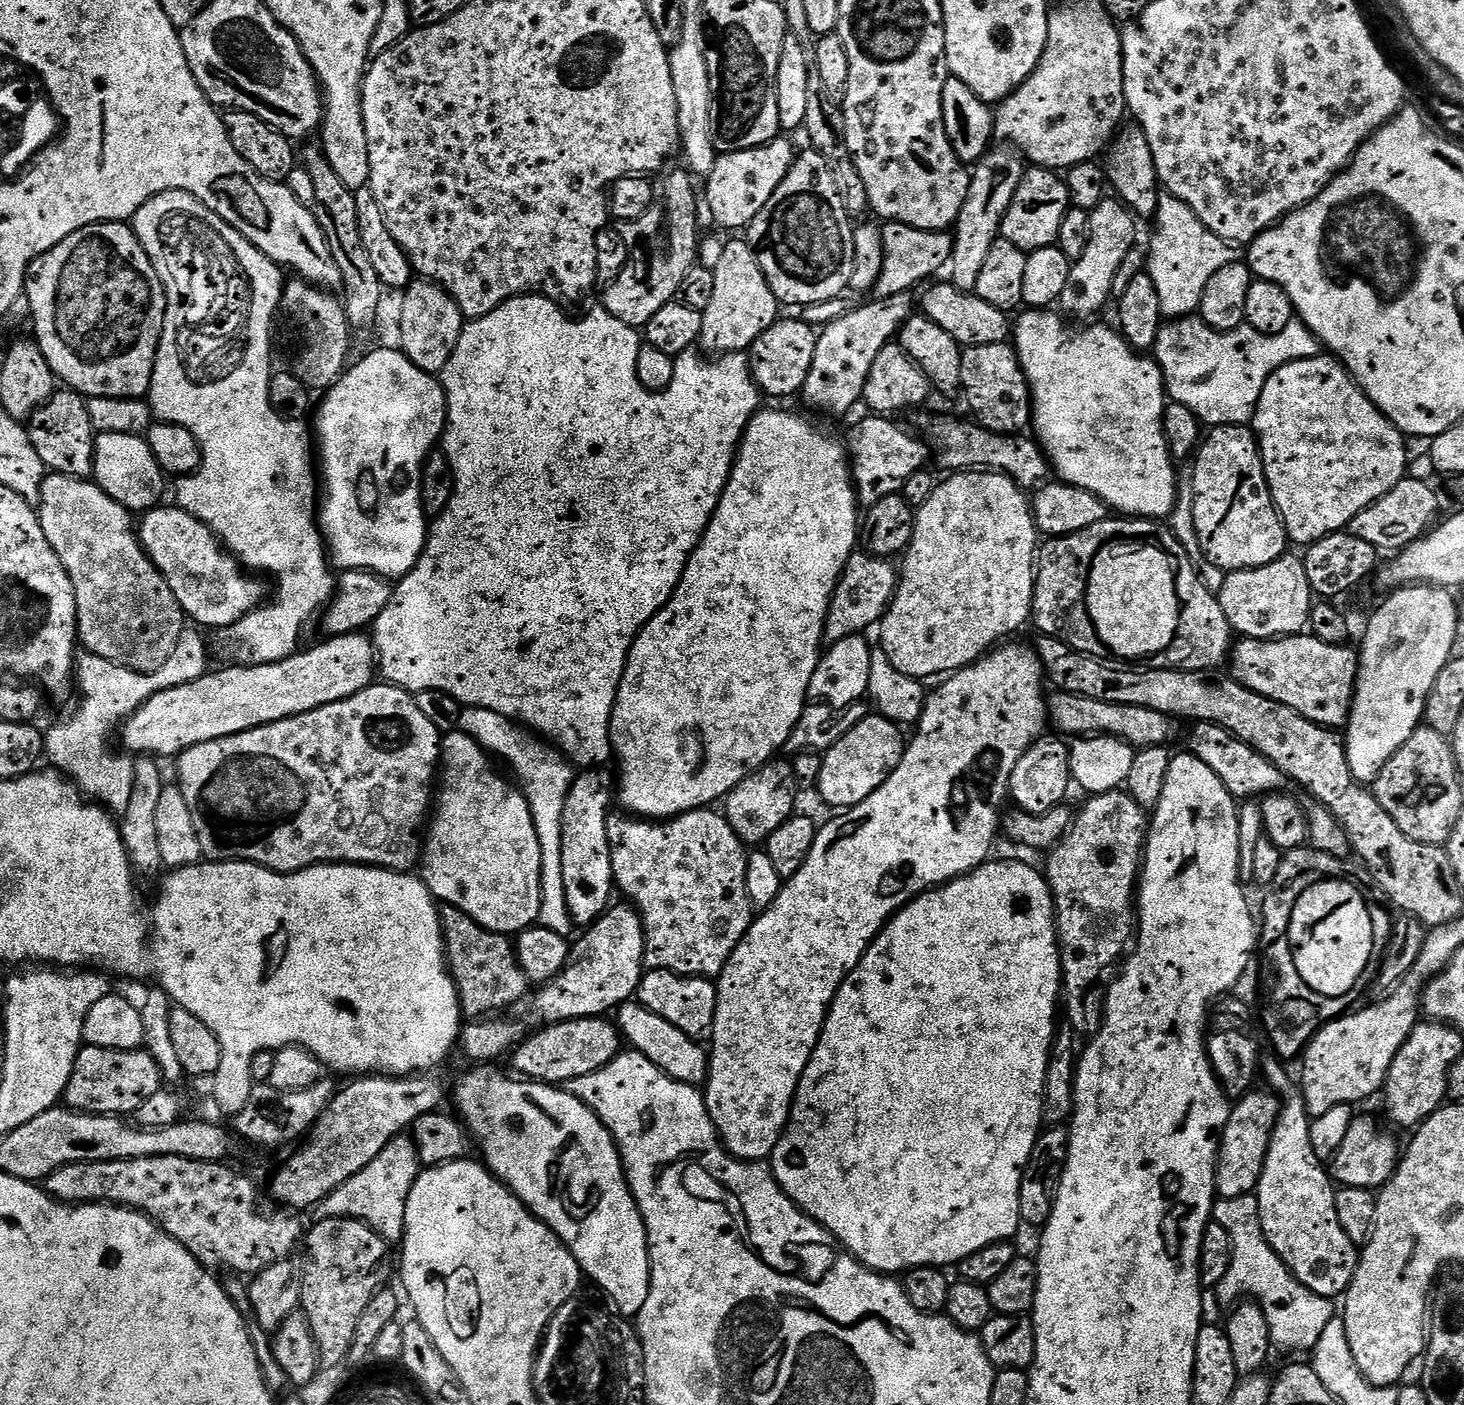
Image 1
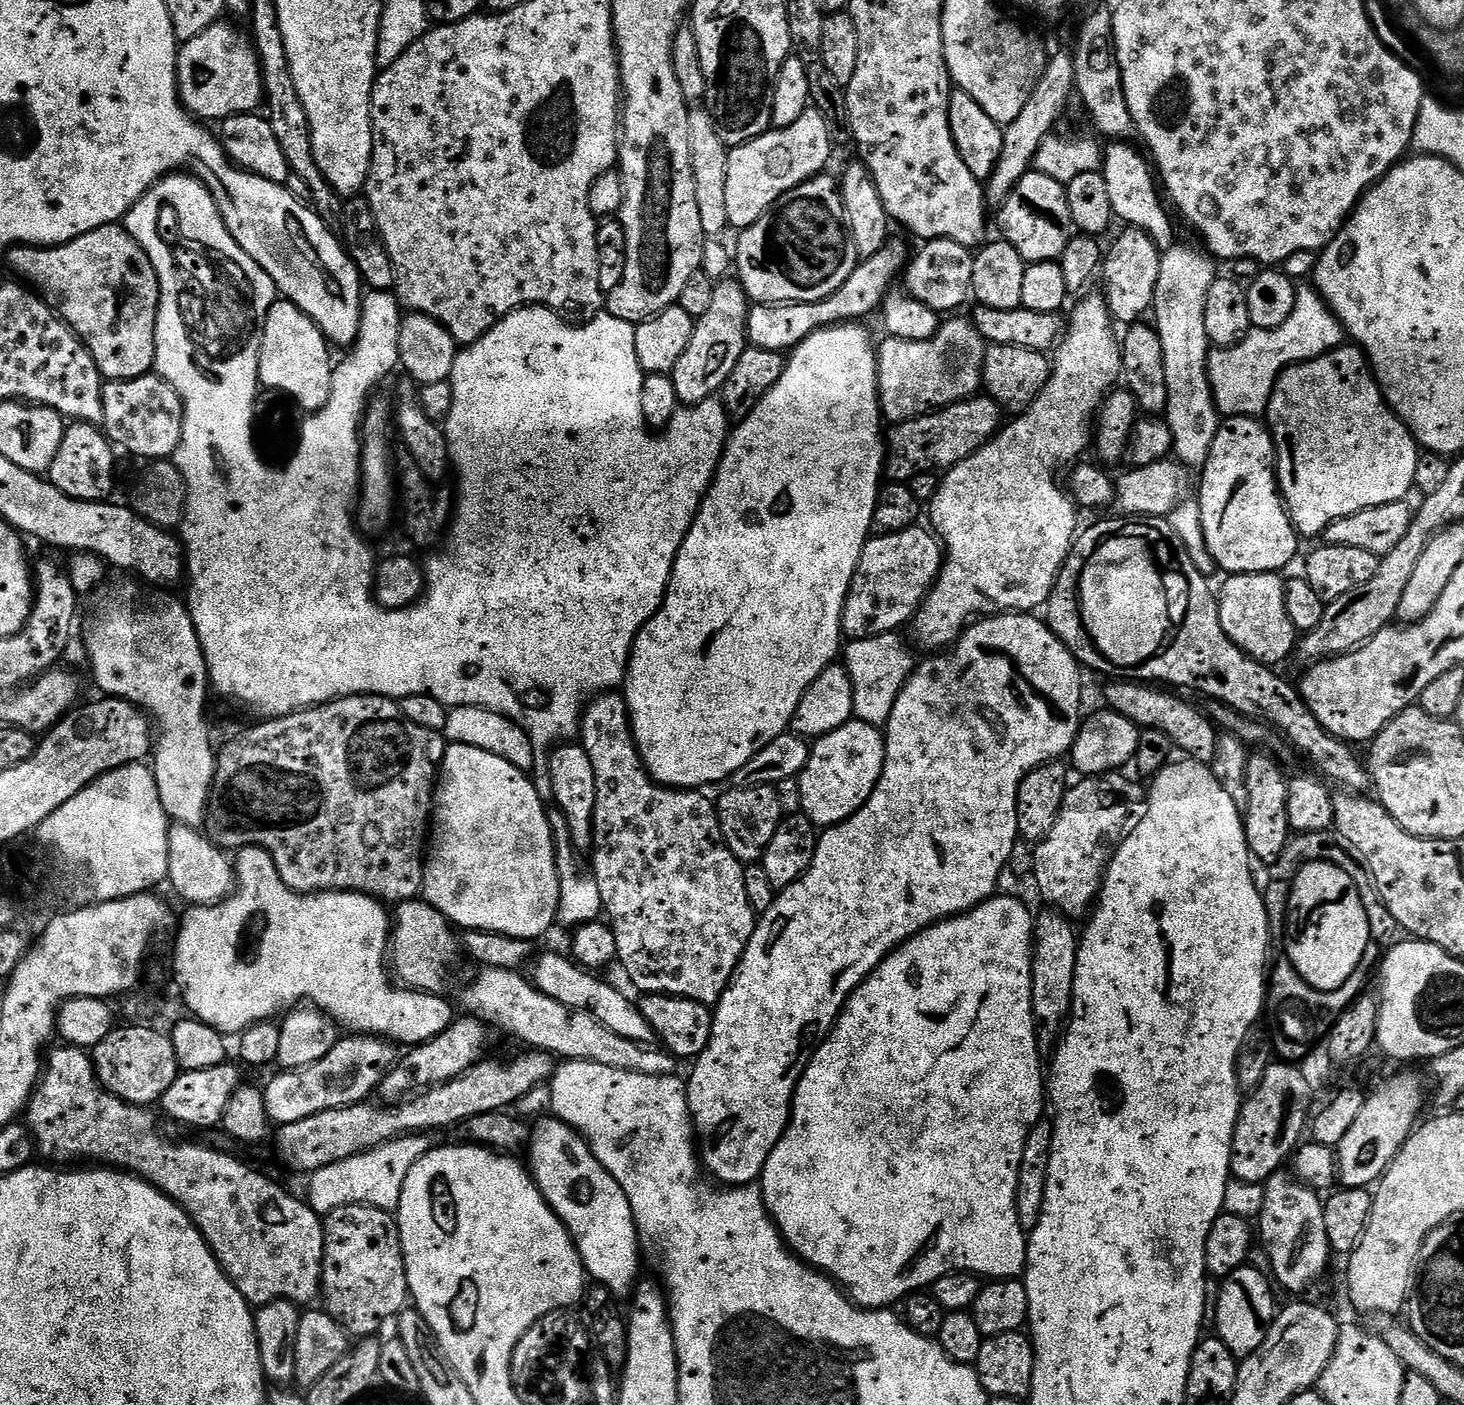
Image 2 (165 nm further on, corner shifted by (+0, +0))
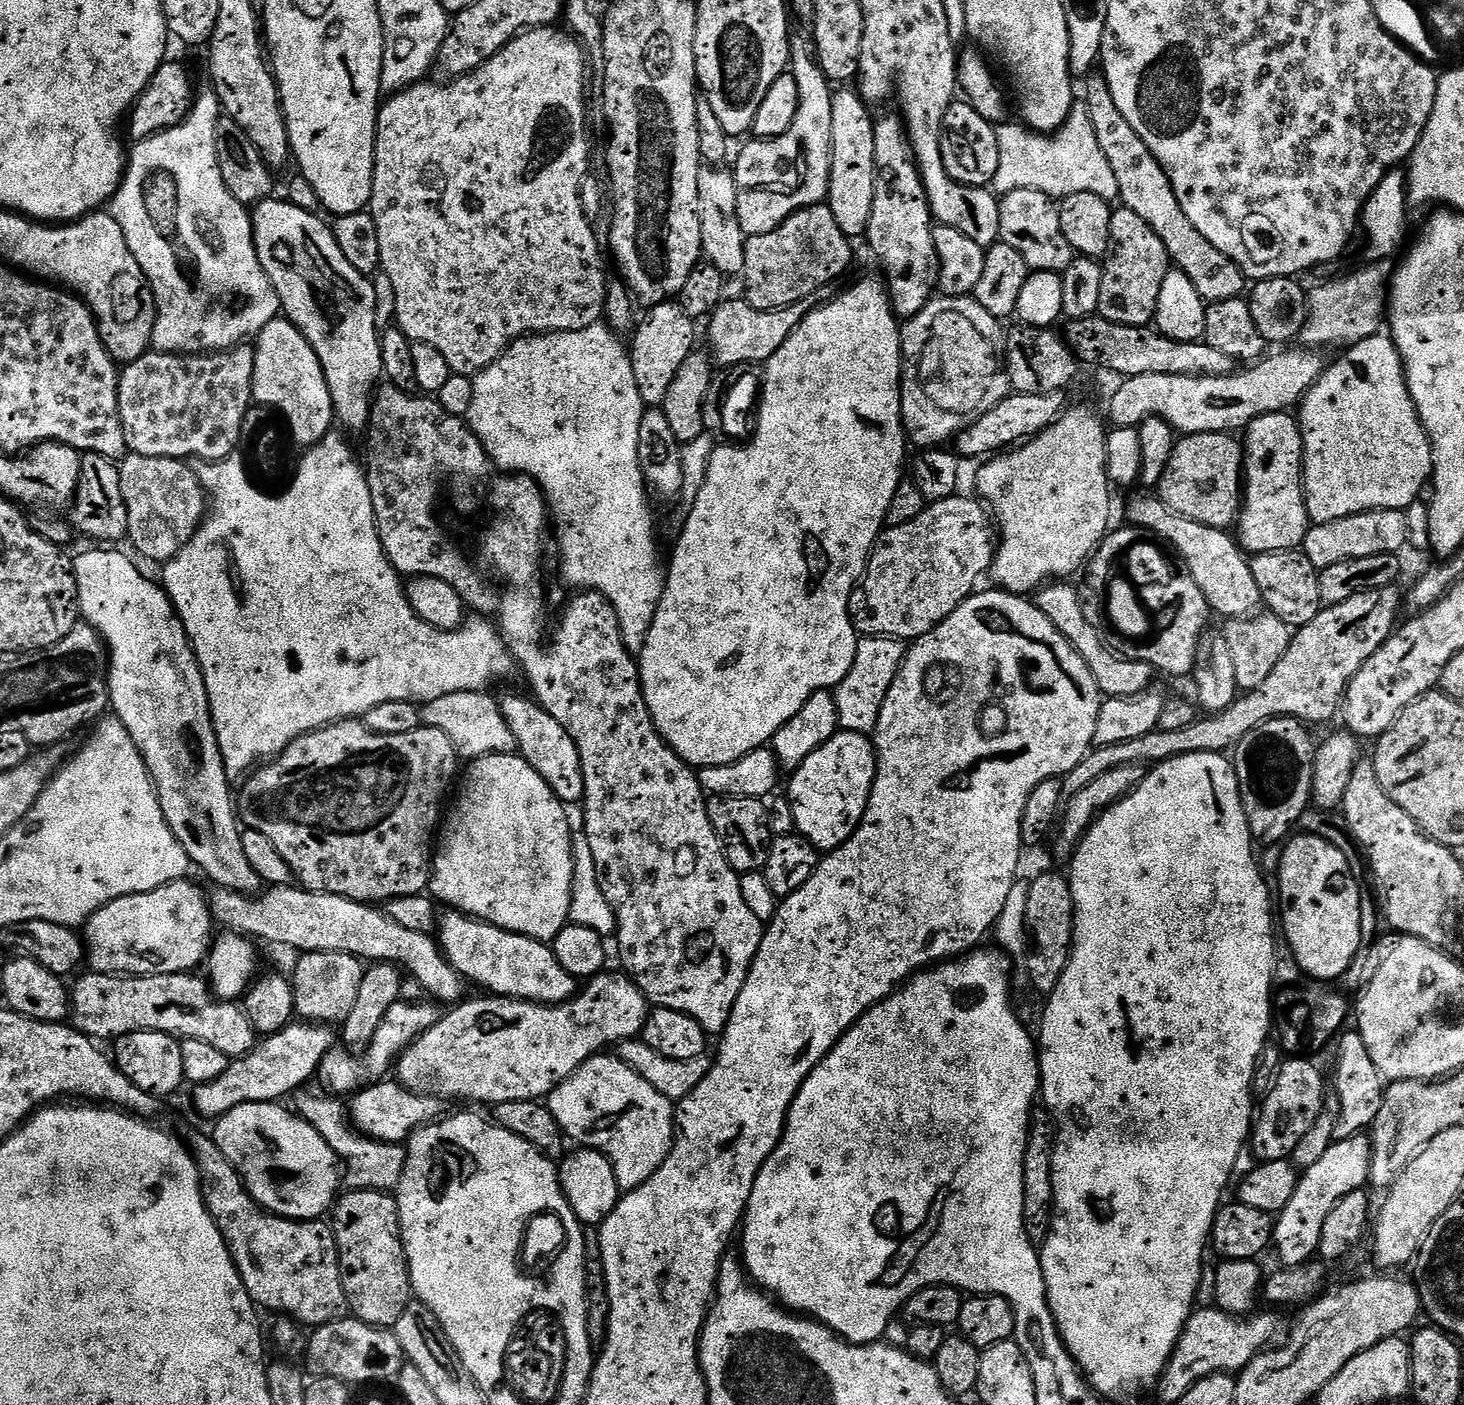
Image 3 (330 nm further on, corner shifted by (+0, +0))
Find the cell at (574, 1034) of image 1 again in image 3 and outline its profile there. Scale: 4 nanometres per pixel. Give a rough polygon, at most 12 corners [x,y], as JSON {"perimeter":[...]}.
{"perimeter":[[369,1083],[347,1105],[361,1136],[403,1145],[441,1119],[435,1096]]}

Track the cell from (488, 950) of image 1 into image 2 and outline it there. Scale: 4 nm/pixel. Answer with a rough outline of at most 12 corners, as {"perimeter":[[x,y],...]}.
{"perimeter":[[427,900],[395,905],[390,968],[431,989],[462,944]]}

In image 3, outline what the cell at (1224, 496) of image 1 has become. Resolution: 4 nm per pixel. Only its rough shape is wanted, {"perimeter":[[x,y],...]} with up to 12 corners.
{"perimeter":[[1288,412],[1243,433],[1234,528],[1257,556],[1310,527],[1304,443]]}

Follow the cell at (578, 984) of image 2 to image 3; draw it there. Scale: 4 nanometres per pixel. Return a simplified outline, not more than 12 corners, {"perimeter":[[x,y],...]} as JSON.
{"perimeter":[[463,912],[440,951],[489,993],[562,1004],[578,980],[545,941]]}

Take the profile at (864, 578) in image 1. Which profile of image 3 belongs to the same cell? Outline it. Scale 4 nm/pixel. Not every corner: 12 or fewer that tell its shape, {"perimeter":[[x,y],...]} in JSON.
{"perimeter":[[979,499],[885,527],[862,577],[877,636],[911,642],[977,591]]}

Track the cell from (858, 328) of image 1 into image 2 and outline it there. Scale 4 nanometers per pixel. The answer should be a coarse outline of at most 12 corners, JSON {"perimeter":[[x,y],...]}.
{"perimeter":[[930,240],[903,273],[907,295],[947,314],[972,296],[973,249]]}

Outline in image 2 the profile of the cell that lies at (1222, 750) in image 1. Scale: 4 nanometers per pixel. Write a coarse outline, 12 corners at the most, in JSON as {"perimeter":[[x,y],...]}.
{"perimeter":[[1135,678],[1104,692],[1111,711],[1212,762],[1218,728],[1171,691]]}

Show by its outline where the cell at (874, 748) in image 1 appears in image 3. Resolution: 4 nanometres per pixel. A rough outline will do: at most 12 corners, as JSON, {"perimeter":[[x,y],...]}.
{"perimeter":[[837,731],[791,773],[796,832],[821,853],[860,827],[876,749]]}

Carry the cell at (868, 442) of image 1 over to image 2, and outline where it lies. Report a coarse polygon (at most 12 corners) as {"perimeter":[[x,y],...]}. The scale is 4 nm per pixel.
{"perimeter":[[977,394],[886,436],[887,475],[908,482],[973,456],[1002,427]]}

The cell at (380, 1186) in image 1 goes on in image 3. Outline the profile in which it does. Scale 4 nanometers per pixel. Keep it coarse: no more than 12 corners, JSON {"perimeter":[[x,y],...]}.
{"perimeter":[[304,1090],[294,1108],[336,1152],[342,1184],[391,1193],[407,1151],[355,1131],[345,1101]]}

